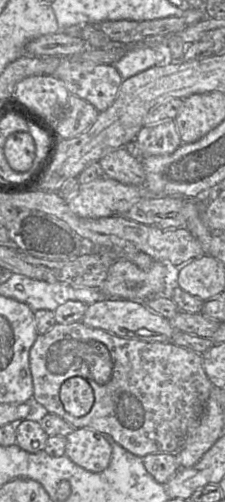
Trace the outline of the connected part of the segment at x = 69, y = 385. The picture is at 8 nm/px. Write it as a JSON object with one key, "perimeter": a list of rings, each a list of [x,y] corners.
{"perimeter":[[[72,377],[60,387],[60,400],[64,409],[74,417],[88,414],[94,404],[94,391],[88,381],[82,377]]]}

